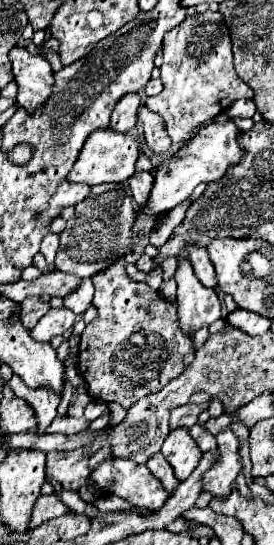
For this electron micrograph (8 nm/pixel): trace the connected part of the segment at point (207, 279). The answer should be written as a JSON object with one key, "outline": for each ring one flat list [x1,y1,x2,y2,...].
{"outline":[[190,244,184,248,186,252,186,258,190,260,192,268,194,268,194,274,198,276,200,282,204,282,208,288,214,288,216,286,216,278,214,278,214,266,208,258,208,252,206,248,200,248,196,244]]}

